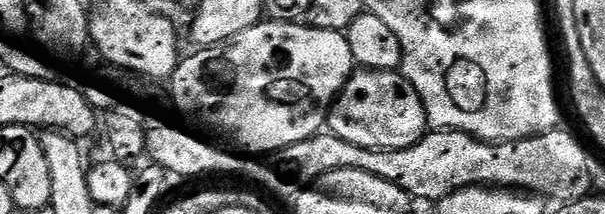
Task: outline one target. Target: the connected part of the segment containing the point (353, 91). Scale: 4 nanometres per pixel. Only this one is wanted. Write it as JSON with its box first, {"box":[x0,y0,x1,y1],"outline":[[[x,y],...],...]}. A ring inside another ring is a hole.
{"box":[327,69,429,150],"outline":[[[357,69],[348,79],[339,97],[332,104],[331,113],[327,117],[327,125],[331,133],[337,134],[350,144],[358,144],[358,148],[371,150],[401,150],[410,148],[423,140],[429,129],[426,108],[415,88],[404,79],[403,73],[391,70]]]}

